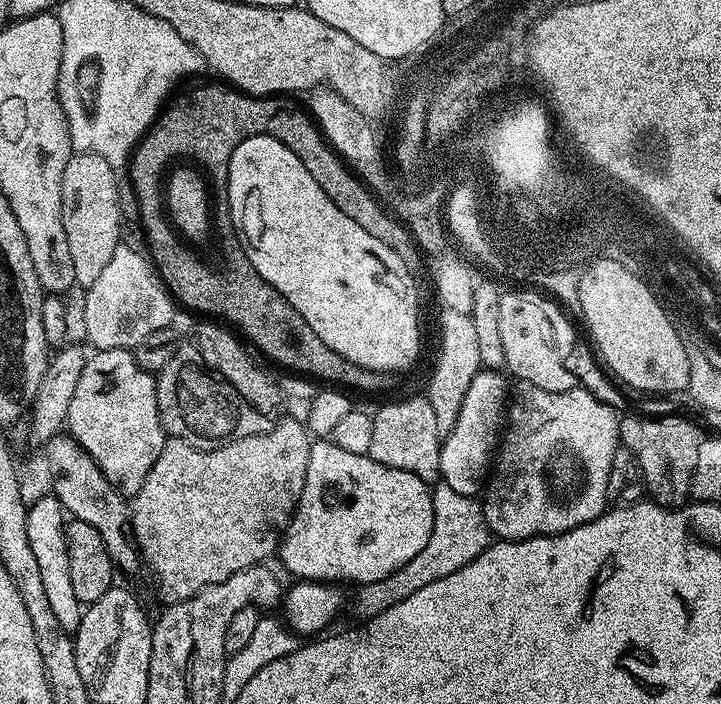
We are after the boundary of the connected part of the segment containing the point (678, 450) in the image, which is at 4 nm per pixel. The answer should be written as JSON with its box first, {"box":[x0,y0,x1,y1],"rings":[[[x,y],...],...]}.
{"box":[619,416,702,508],"rings":[[[624,416],[620,421],[619,443],[638,458],[640,475],[643,487],[648,488],[647,495],[661,504],[663,508],[682,508],[689,503],[692,491],[692,475],[694,466],[698,466],[698,446],[702,439],[702,433],[688,420],[680,416],[656,416],[651,420],[648,416]]]}

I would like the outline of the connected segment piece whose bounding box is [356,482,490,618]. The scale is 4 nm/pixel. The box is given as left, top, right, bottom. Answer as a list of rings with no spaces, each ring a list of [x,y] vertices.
[[[440,482],[432,488],[432,505],[434,506],[434,530],[430,530],[430,542],[426,542],[426,546],[422,546],[422,550],[418,554],[414,554],[414,558],[410,558],[410,562],[406,562],[406,566],[402,566],[384,580],[363,585],[357,591],[360,593],[356,596],[356,612],[360,618],[377,616],[382,610],[402,602],[402,598],[410,598],[410,594],[414,594],[414,590],[422,590],[422,586],[430,586],[430,582],[438,582],[438,578],[446,578],[446,574],[454,574],[454,570],[462,570],[462,566],[466,566],[466,562],[478,558],[478,554],[482,554],[488,547],[490,533],[479,499],[454,494],[454,490],[450,490],[450,486]]]

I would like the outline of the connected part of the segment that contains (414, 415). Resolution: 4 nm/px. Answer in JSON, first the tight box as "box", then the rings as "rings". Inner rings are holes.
{"box":[368,395,442,486],"rings":[[[427,395],[408,396],[405,400],[396,400],[393,404],[384,404],[372,412],[374,430],[370,441],[368,457],[374,462],[382,462],[382,466],[390,466],[394,470],[406,470],[418,478],[422,478],[432,486],[440,480],[440,446],[442,433],[438,430],[438,418],[434,414],[434,406],[430,406]]]}

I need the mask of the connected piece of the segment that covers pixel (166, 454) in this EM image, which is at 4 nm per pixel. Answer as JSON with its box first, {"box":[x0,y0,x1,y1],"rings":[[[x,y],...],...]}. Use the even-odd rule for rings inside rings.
{"box":[130,418,313,601],"rings":[[[291,418],[283,419],[277,419],[269,432],[247,436],[221,448],[201,450],[190,446],[185,440],[165,439],[162,454],[158,454],[158,462],[154,462],[150,474],[146,474],[146,482],[142,482],[142,490],[138,490],[138,494],[130,500],[130,535],[141,561],[156,575],[156,584],[160,587],[161,594],[165,596],[165,601],[189,600],[191,596],[198,595],[203,588],[209,588],[218,582],[226,582],[226,578],[242,570],[253,568],[255,564],[265,563],[269,559],[267,556],[277,551],[284,529],[288,527],[288,523],[292,521],[292,515],[296,513],[296,507],[300,505],[302,486],[306,482],[306,466],[310,462],[310,450],[313,445],[307,427],[301,421]]]}

